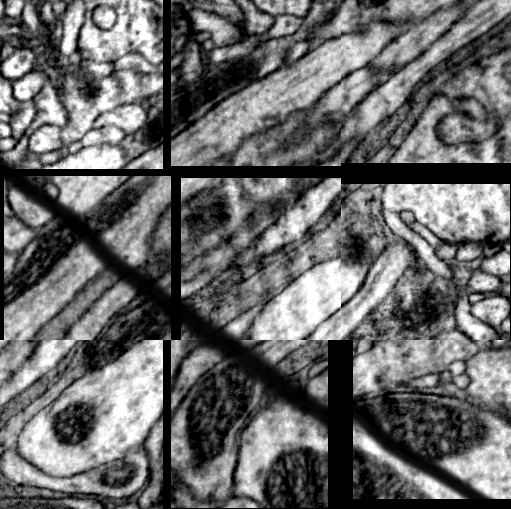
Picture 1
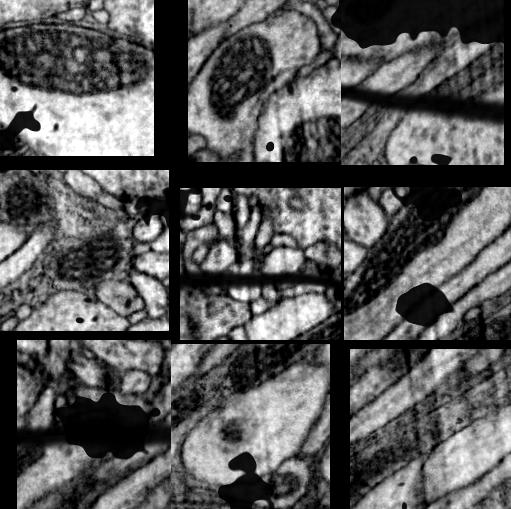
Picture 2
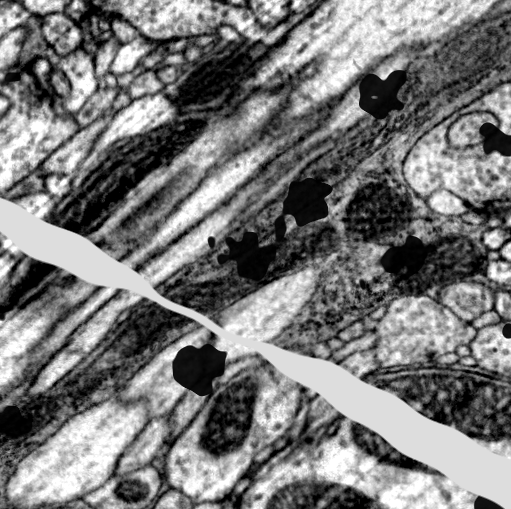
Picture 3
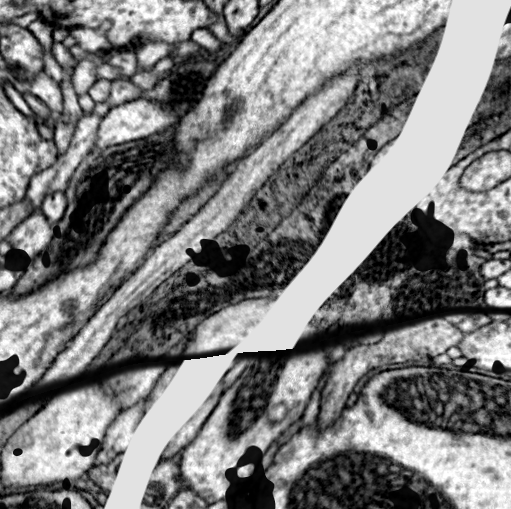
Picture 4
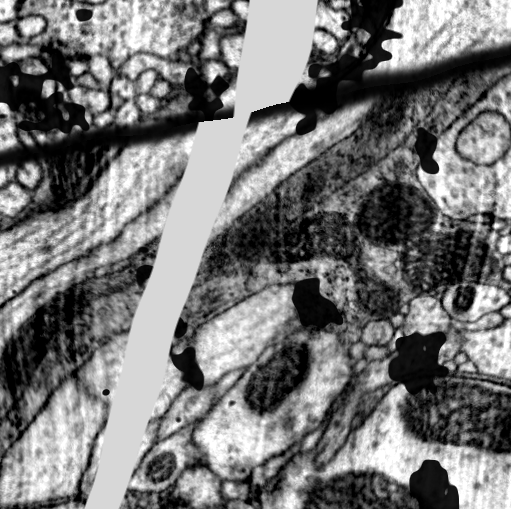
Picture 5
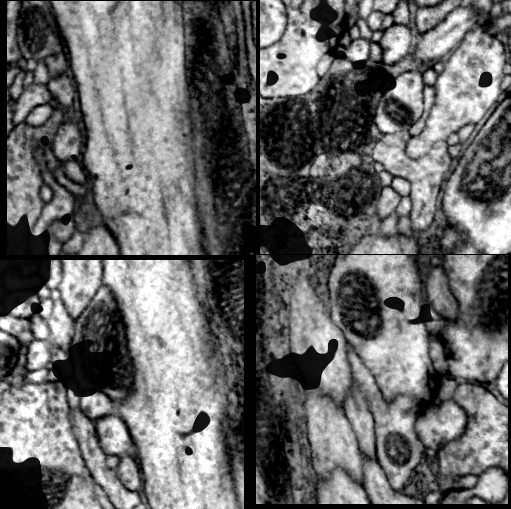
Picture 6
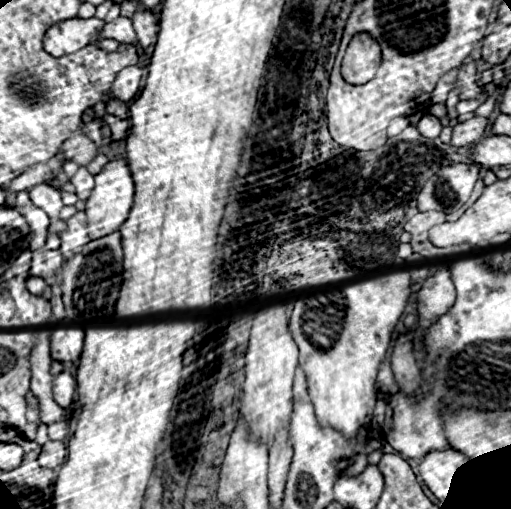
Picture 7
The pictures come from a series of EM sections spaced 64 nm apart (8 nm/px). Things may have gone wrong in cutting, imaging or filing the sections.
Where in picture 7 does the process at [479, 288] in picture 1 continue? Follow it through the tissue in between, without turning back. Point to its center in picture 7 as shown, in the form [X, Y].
[429, 125]

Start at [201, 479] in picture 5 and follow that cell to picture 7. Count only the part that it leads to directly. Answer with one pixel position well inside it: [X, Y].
[363, 492]

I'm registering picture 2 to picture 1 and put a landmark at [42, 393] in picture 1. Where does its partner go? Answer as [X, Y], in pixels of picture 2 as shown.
[200, 400]

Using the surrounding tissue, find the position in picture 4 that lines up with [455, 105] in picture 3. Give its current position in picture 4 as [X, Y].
[473, 143]

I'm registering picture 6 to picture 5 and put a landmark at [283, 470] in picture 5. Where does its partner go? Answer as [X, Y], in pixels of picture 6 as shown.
[442, 340]

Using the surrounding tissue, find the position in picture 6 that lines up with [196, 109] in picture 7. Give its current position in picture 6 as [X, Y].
[143, 134]

